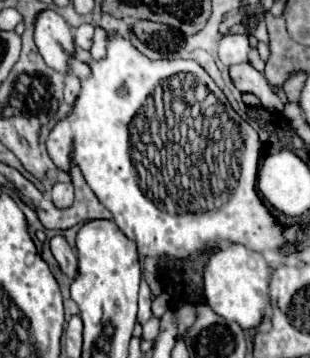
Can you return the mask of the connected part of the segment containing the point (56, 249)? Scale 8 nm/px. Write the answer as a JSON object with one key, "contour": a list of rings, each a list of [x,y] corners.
{"contour":[[[55,235],[51,241],[51,253],[53,257],[57,259],[61,271],[67,275],[67,277],[75,277],[77,275],[77,255],[75,255],[75,249],[65,241],[63,235]]]}

